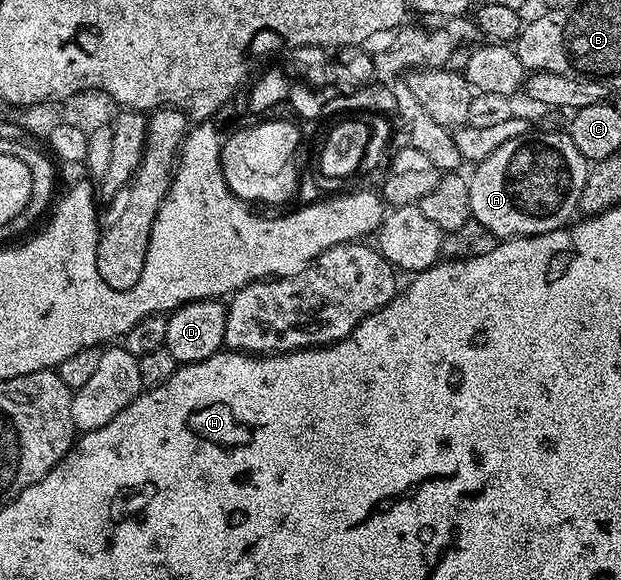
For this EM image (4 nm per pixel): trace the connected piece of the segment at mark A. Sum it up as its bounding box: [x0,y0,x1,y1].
[467,130,589,241]

